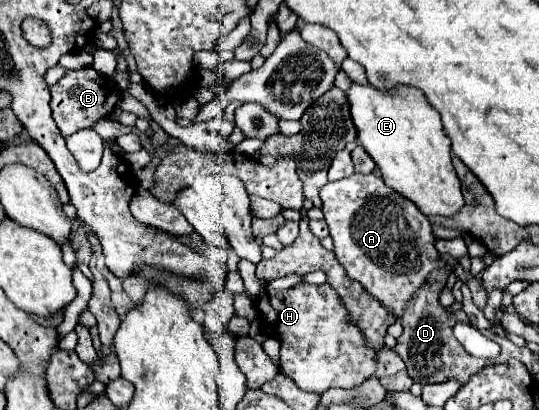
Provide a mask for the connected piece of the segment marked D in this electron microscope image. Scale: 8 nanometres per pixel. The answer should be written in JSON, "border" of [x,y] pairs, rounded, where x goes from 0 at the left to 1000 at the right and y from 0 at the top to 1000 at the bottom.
{"border":[[[839,646],[801,661],[794,685],[757,734],[750,768],[742,778],[750,812],[738,822],[735,861],[750,876],[757,915],[783,939],[787,934],[820,934],[831,924],[846,924],[861,939],[872,924],[872,915],[879,915],[887,900],[905,890],[902,876],[887,876],[887,871],[876,871],[872,861],[865,861],[865,851],[850,837],[850,827],[839,812],[839,798],[846,788],[868,788],[868,768],[861,759],[846,763],[846,768],[831,768],[827,754],[813,734],[813,715],[820,710],[835,661],[839,661]]]}

